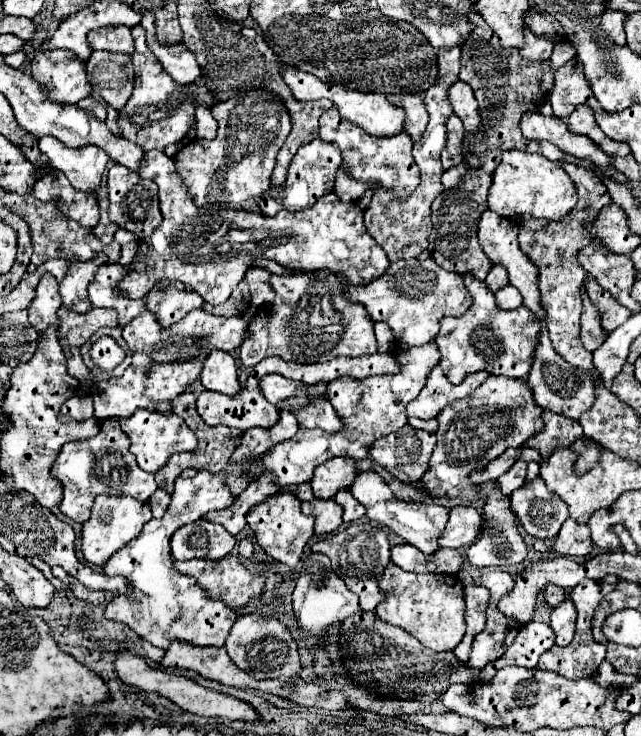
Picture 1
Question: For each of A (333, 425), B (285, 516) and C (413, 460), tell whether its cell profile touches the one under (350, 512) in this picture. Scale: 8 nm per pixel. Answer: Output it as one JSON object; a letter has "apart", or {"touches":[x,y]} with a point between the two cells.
{"A":"apart","B":"apart","C":"apart"}

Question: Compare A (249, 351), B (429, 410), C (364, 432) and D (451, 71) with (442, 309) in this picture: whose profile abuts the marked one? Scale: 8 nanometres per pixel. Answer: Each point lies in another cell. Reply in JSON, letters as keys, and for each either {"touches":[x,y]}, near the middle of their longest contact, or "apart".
{"A":{"touches":[350,299]},"B":"apart","C":{"touches":[417,345]},"D":{"touches":[403,258]}}

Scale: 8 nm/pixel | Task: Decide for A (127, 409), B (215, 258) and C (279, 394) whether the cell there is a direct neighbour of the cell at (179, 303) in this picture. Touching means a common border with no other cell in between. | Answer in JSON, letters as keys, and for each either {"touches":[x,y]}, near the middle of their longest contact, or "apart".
{"A":{"touches":[171,324]},"B":{"touches":[166,279]},"C":"apart"}

